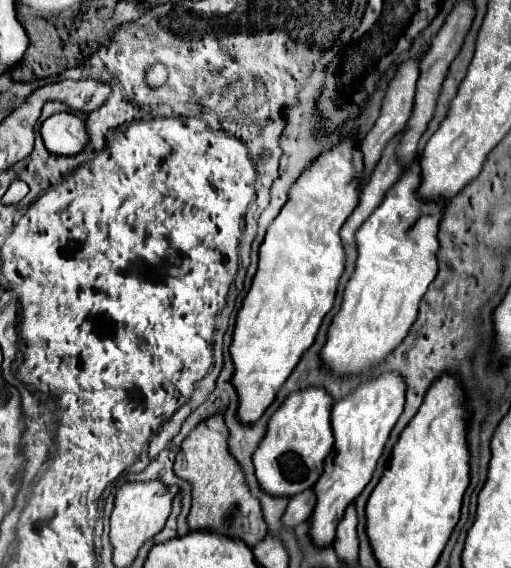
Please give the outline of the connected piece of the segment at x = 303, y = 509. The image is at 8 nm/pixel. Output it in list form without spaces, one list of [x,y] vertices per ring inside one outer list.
[[[306,489],[298,495],[294,495],[288,503],[288,509],[282,517],[284,525],[288,527],[296,527],[300,525],[302,521],[306,521],[310,515],[312,515],[312,509],[316,505],[316,495],[314,495],[314,489]]]

